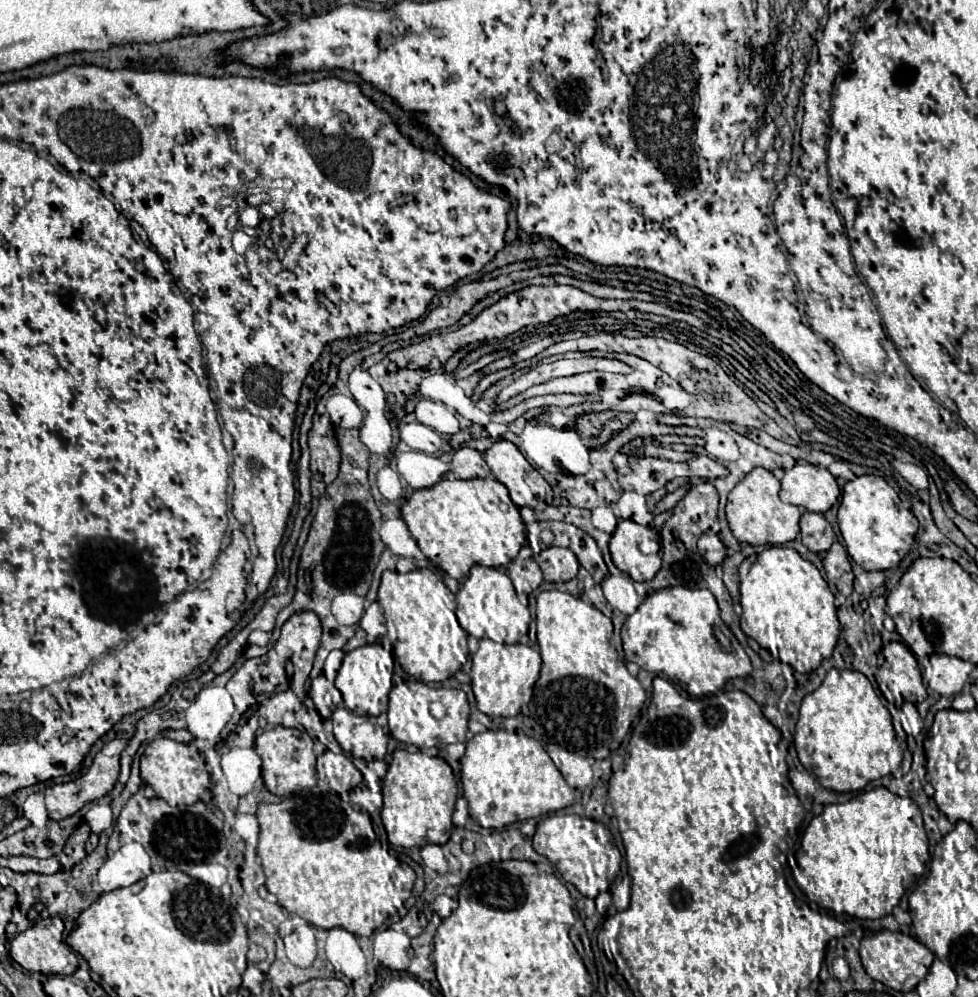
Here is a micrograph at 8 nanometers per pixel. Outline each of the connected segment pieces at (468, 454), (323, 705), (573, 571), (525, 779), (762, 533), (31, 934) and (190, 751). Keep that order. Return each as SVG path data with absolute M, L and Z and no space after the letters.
M474 448L456 450L450 462L450 472L454 474L454 478L460 478L460 480L490 476L490 468L484 462L484 456Z
M318 676L312 680L308 696L312 698L312 702L322 718L332 718L332 712L338 706L342 706L342 694L324 676Z
M558 546L544 548L538 554L538 558L534 556L534 560L538 562L546 582L562 584L562 582L576 578L576 574L578 574L578 560L576 560L574 552L568 548L558 548Z
M486 730L482 734L474 734L466 742L466 754L460 760L462 766L462 792L468 800L468 808L472 820L476 820L482 828L504 828L514 824L516 820L528 820L536 816L544 816L574 804L574 792L564 782L562 774L550 760L548 752L540 742L526 736L524 732L506 732L506 730Z
M754 468L746 474L728 494L726 504L726 518L730 530L738 542L746 542L752 546L778 546L794 540L798 536L798 522L800 522L800 508L792 504L784 504L778 498L780 480L766 468Z
M58 916L46 918L30 926L26 932L20 932L10 946L10 956L28 972L40 972L40 974L64 974L70 976L78 968L78 958L72 948L68 948L66 942L62 942L62 930L64 924Z
M168 738L152 740L144 754L140 756L140 778L144 784L152 786L158 798L166 800L170 806L188 806L198 802L200 794L210 788L210 776L202 754L192 744L174 742Z

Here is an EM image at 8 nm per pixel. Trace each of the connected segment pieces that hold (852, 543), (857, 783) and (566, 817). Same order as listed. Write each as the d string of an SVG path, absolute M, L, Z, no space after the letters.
M858 476L846 482L838 508L838 526L852 560L864 570L888 570L908 554L918 530L916 516L902 506L896 490L880 476Z
M832 668L822 686L804 696L796 724L794 746L800 764L834 792L862 790L868 782L900 768L902 750L894 734L892 716L870 680L856 670Z
M552 814L552 816L546 816L536 826L532 846L534 846L534 850L538 854L546 856L556 866L556 870L562 874L562 878L568 880L570 884L574 884L576 890L586 898L596 898L600 892L609 890L611 883L620 871L621 854L612 844L610 832L601 822L584 818L584 816L576 816L576 814Z

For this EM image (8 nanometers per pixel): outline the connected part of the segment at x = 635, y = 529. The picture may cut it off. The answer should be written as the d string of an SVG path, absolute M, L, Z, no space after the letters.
M620 520L610 540L612 562L634 582L648 582L662 564L660 536L650 526Z

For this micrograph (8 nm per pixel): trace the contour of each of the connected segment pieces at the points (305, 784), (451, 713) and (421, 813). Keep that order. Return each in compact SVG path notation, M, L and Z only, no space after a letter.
M274 726L270 730L262 730L256 736L254 744L258 756L262 758L262 780L264 786L276 794L276 796L288 796L294 790L306 790L314 788L318 778L316 778L316 758L315 743L312 738L302 730L296 728L284 728L284 726Z
M410 680L396 684L390 690L388 728L392 738L404 744L414 744L418 748L443 748L456 742L466 742L468 714L468 698L462 690L456 688L432 688L424 682Z
M396 750L388 766L388 774L382 780L382 796L384 796L384 806L381 810L381 819L388 832L390 844L402 846L402 848L422 848L426 844L448 842L454 828L452 814L454 814L454 804L458 798L458 786L452 774L452 768L446 764L446 760L438 756L426 756L422 752L410 754L406 750Z

